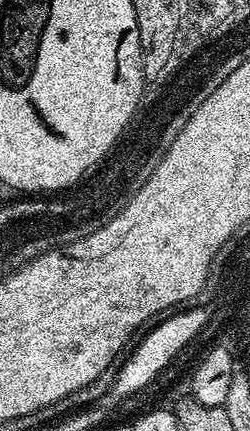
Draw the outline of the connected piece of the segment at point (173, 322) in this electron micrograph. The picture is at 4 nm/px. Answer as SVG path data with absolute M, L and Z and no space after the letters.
M194 306L179 310L175 315L167 316L159 323L134 350L130 351L131 356L125 364L118 367L118 374L103 398L102 407L109 410L119 405L123 400L139 393L142 393L175 358L175 356L200 332L203 326L206 327L206 312L208 307Z

